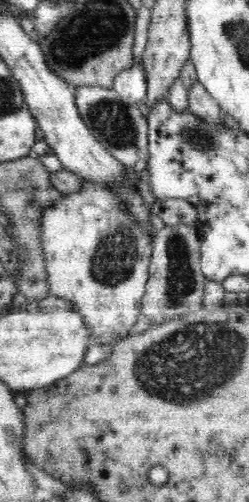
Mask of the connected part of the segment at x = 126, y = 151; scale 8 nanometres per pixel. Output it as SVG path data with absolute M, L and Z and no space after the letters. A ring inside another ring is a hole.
M80 86L75 90L75 103L81 119L86 123L96 140L102 142L126 168L133 168L139 160L149 159L148 123L143 108L136 104L126 104L118 92L98 86Z

